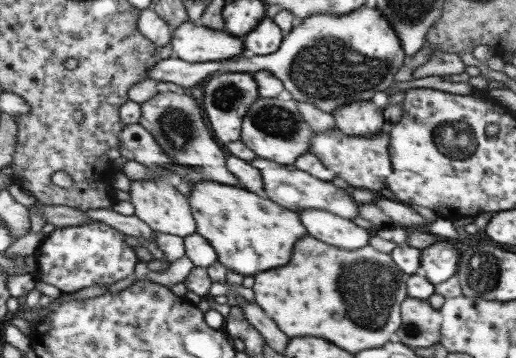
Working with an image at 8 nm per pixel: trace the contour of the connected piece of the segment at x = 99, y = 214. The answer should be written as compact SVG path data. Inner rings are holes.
M110 208L102 209L87 209L82 211L86 217L95 222L102 222L116 229L124 235L137 237L140 240L141 246L145 247L152 256L154 261L167 261L159 248L157 248L154 238L149 239L153 232L143 221L140 221L134 214L125 216L112 211Z

